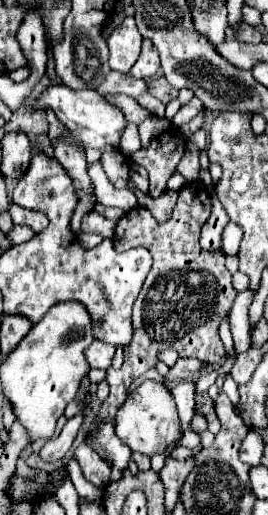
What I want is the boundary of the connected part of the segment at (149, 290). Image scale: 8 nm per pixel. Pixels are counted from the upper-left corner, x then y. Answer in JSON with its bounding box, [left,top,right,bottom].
[85,184,237,444]

